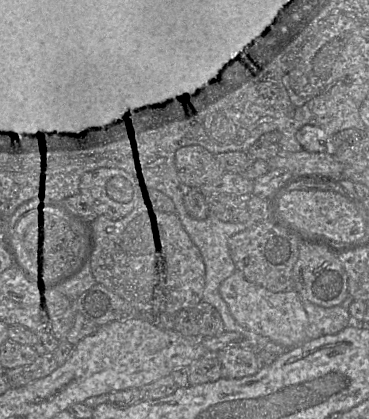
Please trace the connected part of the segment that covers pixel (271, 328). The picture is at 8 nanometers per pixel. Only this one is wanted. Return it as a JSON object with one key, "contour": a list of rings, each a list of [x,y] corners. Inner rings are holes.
{"contour":[[[236,271],[221,283],[219,293],[228,305],[233,318],[243,328],[287,349],[310,340],[307,336],[308,319],[303,300],[296,291],[272,292],[248,282],[240,272]]]}

